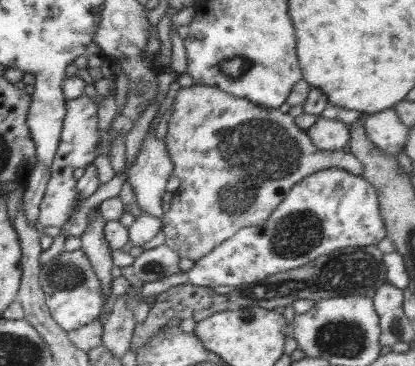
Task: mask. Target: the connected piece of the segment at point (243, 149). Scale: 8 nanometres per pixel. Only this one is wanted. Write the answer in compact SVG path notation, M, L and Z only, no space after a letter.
M195 83L190 87L179 88L175 99L173 99L172 107L173 112L171 113L171 119L169 119L169 131L167 131L167 135L165 135L165 146L167 146L167 152L169 153L169 158L171 158L171 162L173 162L174 171L172 175L175 175L175 177L181 180L181 185L179 185L179 188L175 191L175 196L171 201L169 211L164 213L160 217L160 220L162 223L162 232L166 237L164 244L169 247L169 249L172 249L173 252L176 252L179 258L187 258L195 262L197 259L207 256L207 253L211 253L211 251L213 251L212 249L215 249L217 245L223 243L226 239L233 237L239 228L259 225L265 222L271 213L275 211L275 208L283 202L283 199L289 194L289 191L299 183L299 181L305 179L306 175L323 171L323 169L331 169L331 167L339 167L339 169L343 169L343 171L355 174L356 176L361 176L363 173L363 165L361 165L353 155L344 153L342 150L326 151L315 148L307 131L297 127L295 119L289 116L287 112L282 113L279 108L262 106L248 99L235 97L222 89L206 85L197 85Z

